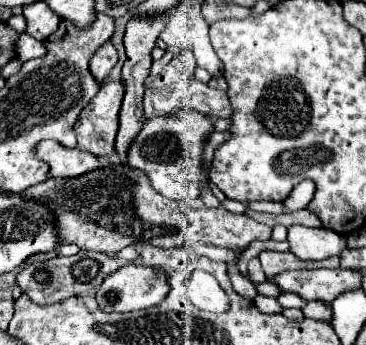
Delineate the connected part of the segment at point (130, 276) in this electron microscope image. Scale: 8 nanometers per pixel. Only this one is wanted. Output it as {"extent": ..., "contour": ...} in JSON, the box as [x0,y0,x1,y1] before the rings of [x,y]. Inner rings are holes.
{"extent":[96,263,168,313],"contour":[[[128,263],[124,267],[120,267],[118,271],[110,273],[98,293],[96,293],[96,301],[98,301],[98,307],[106,313],[128,313],[128,311],[138,311],[138,309],[148,309],[152,305],[158,305],[166,293],[168,293],[168,283],[164,281],[162,275],[156,277],[154,269],[150,267],[144,267],[140,263]]]}

